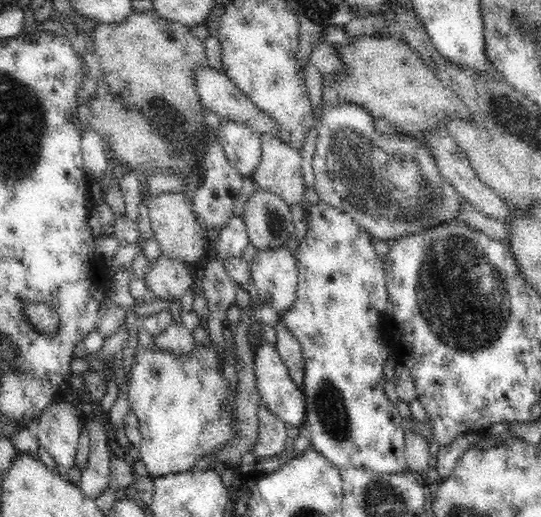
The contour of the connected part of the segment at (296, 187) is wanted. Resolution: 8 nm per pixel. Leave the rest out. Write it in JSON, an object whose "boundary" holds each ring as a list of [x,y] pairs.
{"boundary":[[[263,134],[262,156],[260,166],[252,173],[252,179],[258,184],[259,189],[271,191],[284,199],[289,205],[301,205],[303,211],[305,207],[305,183],[303,183],[303,173],[301,172],[301,155],[299,150],[293,149],[279,138],[273,138]]]}

